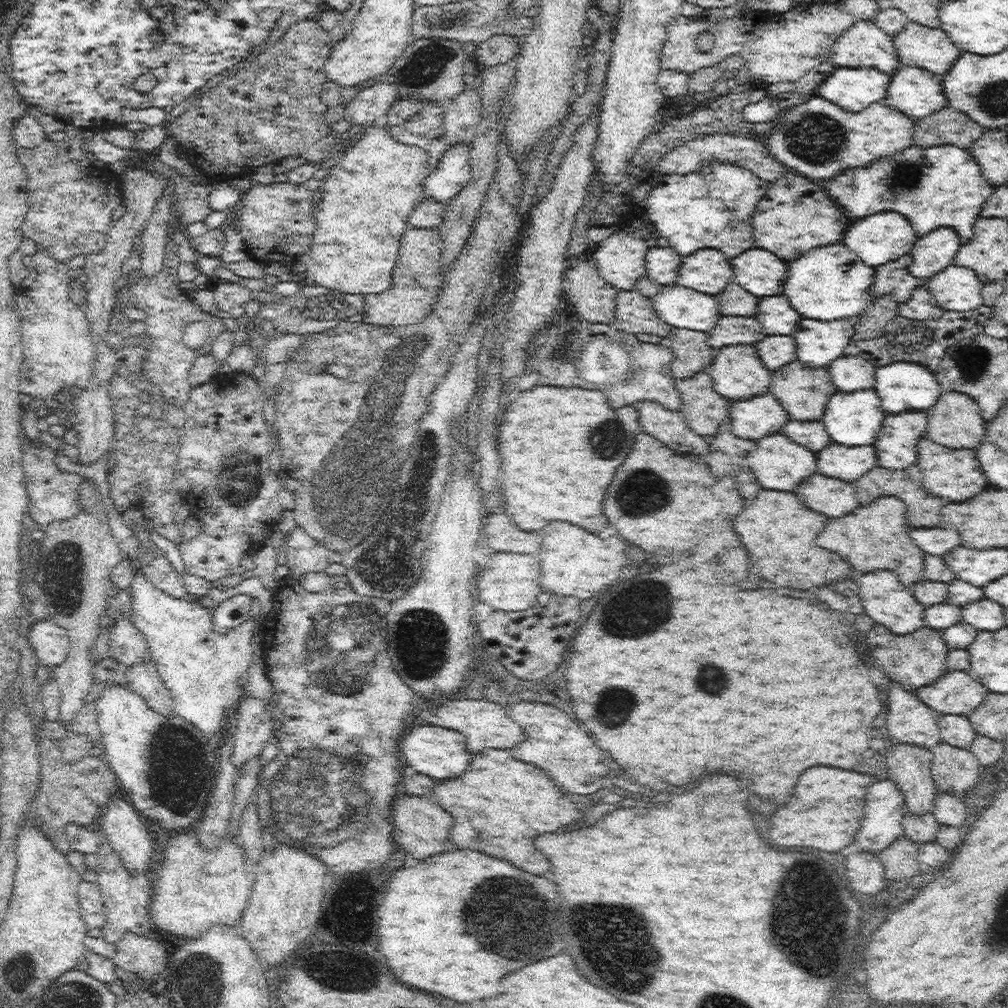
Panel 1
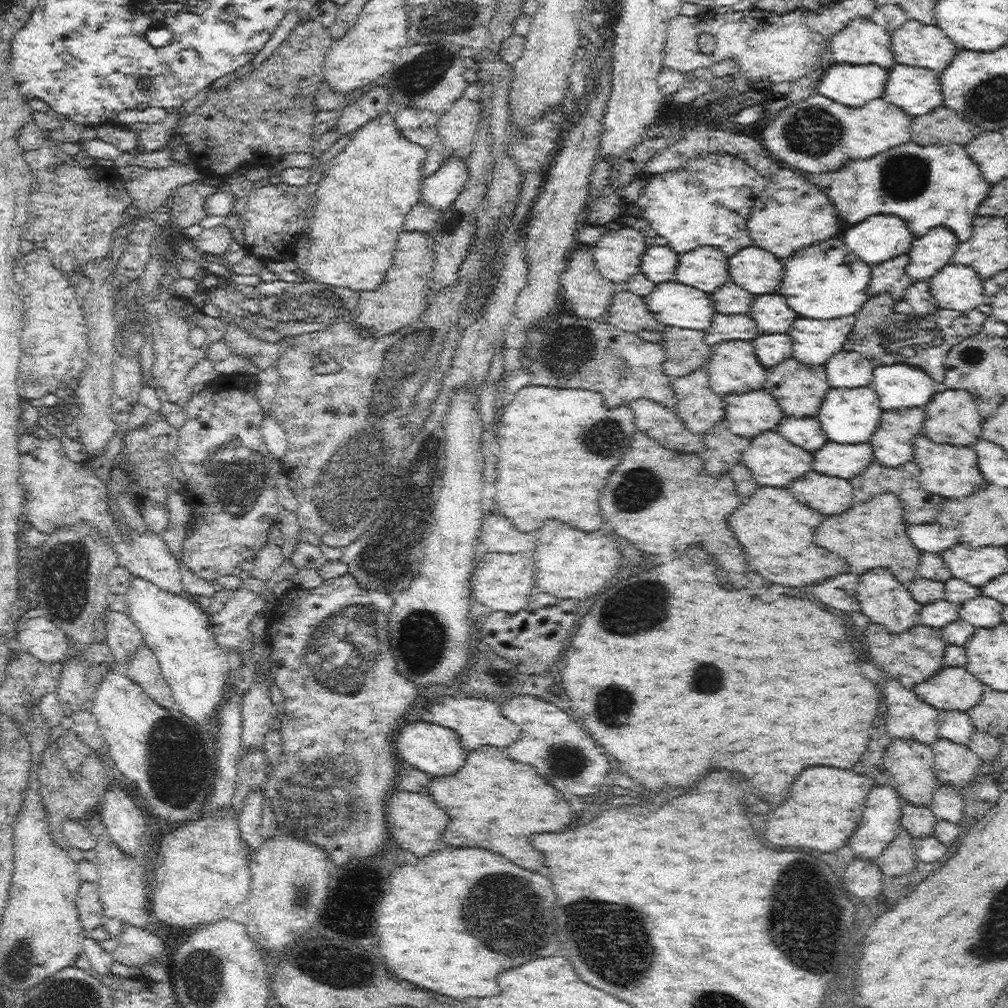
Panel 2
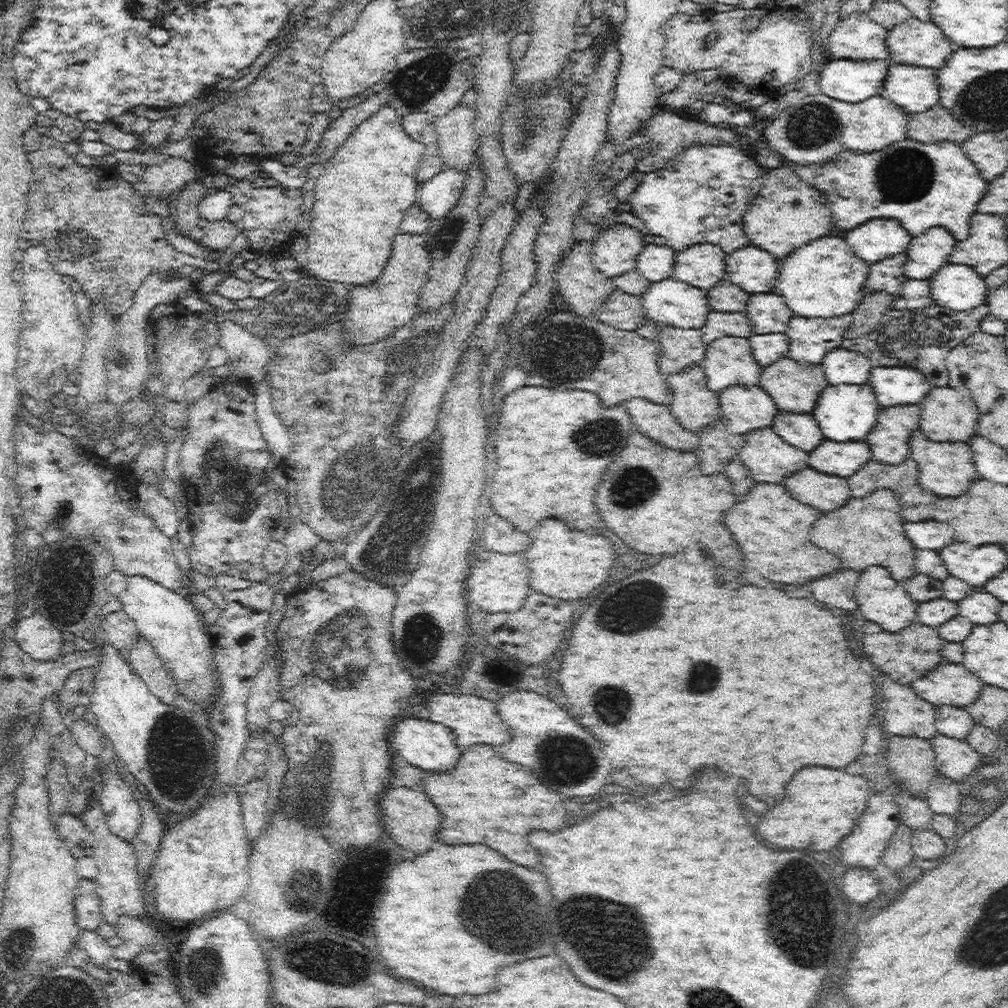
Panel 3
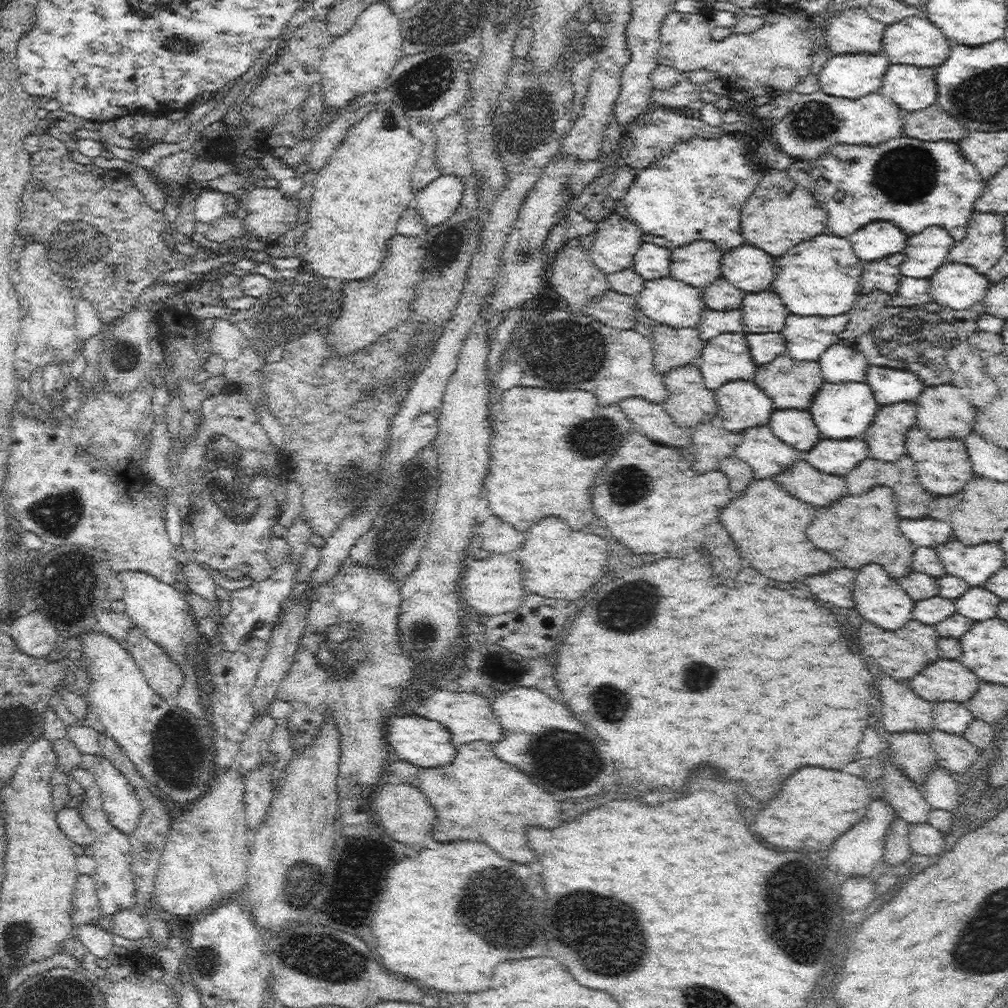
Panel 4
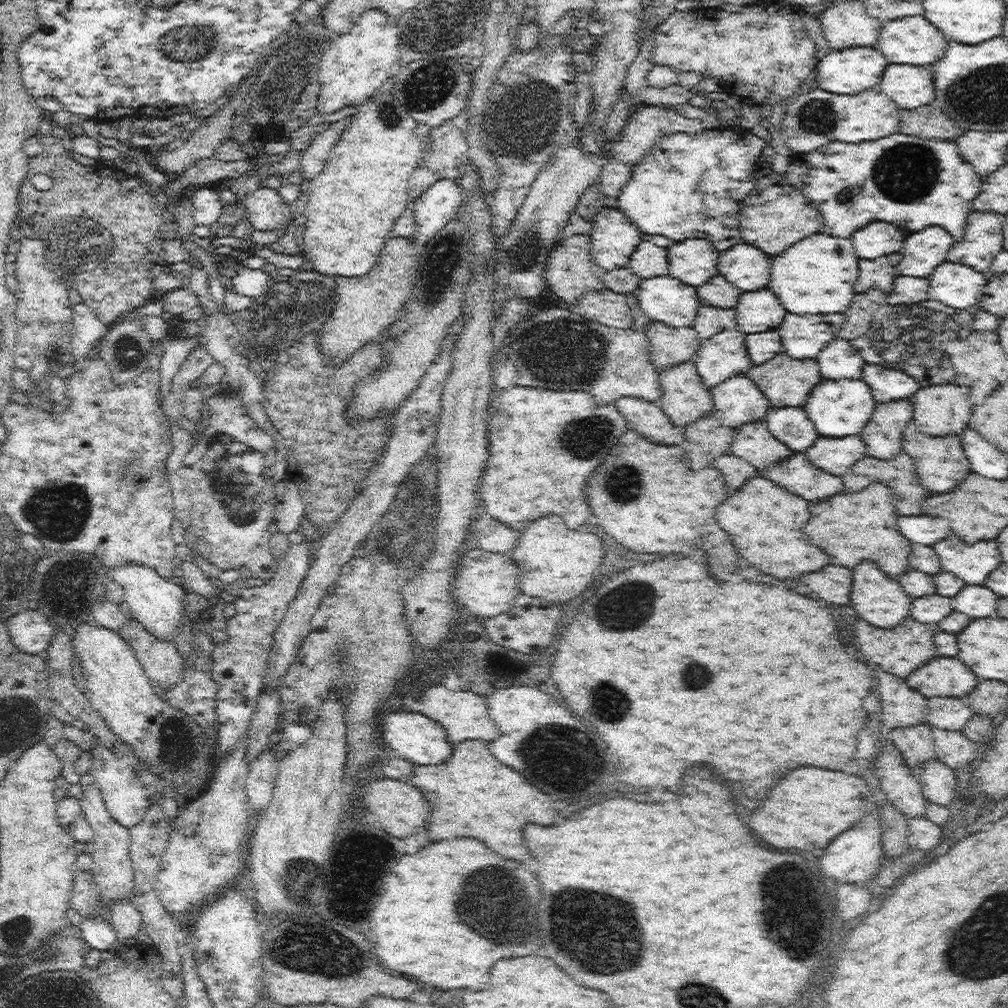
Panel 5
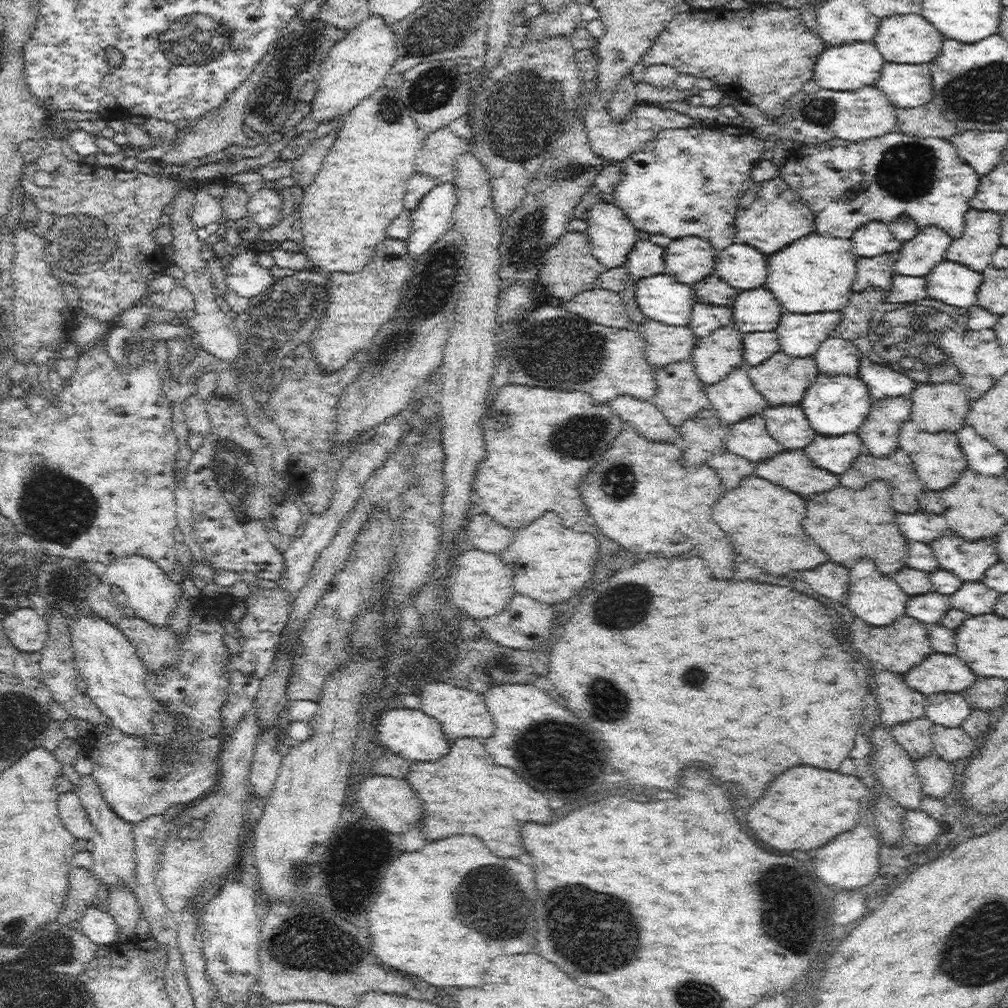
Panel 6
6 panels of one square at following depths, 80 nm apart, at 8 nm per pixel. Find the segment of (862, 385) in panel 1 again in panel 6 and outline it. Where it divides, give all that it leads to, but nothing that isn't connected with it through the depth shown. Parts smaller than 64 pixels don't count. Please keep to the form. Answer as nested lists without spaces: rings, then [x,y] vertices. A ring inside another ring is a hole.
[[[827,338],[813,356],[822,375],[844,375],[850,378],[859,376],[862,353],[853,341],[848,339]]]

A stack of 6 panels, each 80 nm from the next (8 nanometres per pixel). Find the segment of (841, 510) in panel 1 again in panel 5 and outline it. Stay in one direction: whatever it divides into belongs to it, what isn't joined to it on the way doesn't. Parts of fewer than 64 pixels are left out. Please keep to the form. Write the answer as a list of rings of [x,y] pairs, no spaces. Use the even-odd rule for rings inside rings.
[[[797,453],[788,461],[771,468],[766,476],[788,492],[798,492],[804,500],[826,500],[846,491],[843,477],[824,474],[806,456]]]

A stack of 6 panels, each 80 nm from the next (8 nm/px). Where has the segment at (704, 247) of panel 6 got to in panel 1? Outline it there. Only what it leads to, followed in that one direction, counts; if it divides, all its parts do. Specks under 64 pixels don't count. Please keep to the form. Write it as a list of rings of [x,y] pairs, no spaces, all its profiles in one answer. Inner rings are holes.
[[[705,248],[683,257],[676,284],[718,296],[734,282],[731,261],[718,249]]]

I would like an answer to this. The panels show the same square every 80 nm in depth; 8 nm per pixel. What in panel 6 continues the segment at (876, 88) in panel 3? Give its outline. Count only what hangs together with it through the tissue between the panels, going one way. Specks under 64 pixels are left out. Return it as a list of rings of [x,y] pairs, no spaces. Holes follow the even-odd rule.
[[[855,42],[839,47],[827,46],[818,57],[813,80],[821,89],[856,92],[864,87],[874,85],[879,80],[884,63],[884,57],[873,43]]]

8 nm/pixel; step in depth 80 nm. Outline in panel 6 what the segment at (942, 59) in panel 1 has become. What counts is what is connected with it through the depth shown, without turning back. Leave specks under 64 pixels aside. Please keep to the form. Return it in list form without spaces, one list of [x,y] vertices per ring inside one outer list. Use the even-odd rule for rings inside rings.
[[[921,14],[894,15],[881,19],[881,25],[873,44],[885,62],[922,65],[935,61],[942,54],[945,38],[941,32]]]

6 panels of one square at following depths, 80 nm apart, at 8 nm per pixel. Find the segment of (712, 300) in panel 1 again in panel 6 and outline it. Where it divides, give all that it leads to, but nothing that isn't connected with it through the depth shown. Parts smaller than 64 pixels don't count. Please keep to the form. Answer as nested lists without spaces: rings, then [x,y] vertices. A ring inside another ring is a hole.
[[[665,272],[636,280],[636,298],[642,313],[674,326],[689,324],[696,308],[695,287],[684,284]]]

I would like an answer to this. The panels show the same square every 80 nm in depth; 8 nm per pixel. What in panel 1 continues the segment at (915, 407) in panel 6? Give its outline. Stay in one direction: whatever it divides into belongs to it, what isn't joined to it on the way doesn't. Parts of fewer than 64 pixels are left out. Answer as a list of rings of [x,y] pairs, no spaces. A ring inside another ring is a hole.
[[[944,392],[937,402],[928,410],[929,423],[927,434],[930,439],[948,448],[978,448],[986,436],[986,422],[980,418],[980,408],[976,402],[958,392]]]

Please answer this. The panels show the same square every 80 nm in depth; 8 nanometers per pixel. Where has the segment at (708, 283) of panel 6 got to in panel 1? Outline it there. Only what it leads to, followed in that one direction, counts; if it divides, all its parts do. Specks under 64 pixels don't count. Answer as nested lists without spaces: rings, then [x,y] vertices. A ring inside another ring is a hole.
[[[736,282],[730,283],[726,290],[717,297],[722,314],[725,316],[756,317],[758,314],[761,298],[749,293]]]

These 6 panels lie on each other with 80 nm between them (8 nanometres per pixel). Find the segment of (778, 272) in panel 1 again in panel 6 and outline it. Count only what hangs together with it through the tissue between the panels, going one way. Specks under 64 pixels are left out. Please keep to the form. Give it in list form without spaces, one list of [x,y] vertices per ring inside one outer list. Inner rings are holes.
[[[732,244],[718,252],[714,272],[740,291],[754,290],[766,280],[766,256],[752,246]]]

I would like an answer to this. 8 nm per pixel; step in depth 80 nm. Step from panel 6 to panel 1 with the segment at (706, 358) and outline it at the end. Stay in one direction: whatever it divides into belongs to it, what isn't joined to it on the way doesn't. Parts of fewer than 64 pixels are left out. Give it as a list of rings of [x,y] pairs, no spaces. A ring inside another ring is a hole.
[[[757,345],[727,346],[718,351],[718,356],[709,372],[713,376],[715,389],[722,396],[732,402],[738,402],[769,392],[774,372],[765,365]]]

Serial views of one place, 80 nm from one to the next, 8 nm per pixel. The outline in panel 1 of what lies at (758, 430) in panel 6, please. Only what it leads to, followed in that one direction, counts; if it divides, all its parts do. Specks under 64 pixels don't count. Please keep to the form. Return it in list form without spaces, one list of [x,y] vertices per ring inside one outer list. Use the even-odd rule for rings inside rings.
[[[783,433],[761,438],[755,441],[755,444],[756,450],[752,451],[747,458],[749,461],[748,468],[757,476],[764,489],[794,492],[800,484],[818,473],[816,453],[794,442]]]

